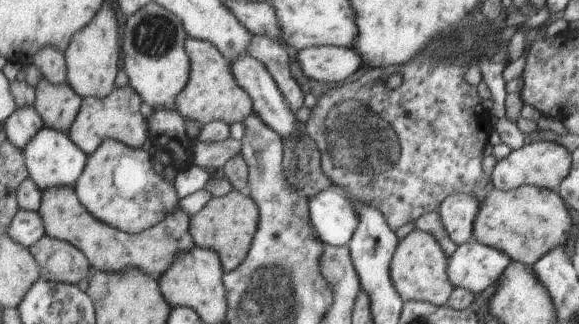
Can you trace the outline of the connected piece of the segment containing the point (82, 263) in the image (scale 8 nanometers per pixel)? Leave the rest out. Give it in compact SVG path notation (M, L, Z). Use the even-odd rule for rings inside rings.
M45 235L32 251L41 263L43 279L77 285L90 276L92 261L66 240Z

